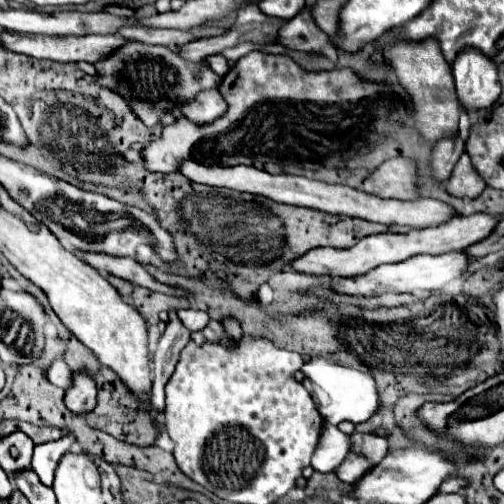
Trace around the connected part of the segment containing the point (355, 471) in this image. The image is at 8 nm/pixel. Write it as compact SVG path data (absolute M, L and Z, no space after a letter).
M347 456L333 472L337 474L337 478L343 484L355 484L361 476L365 476L369 470L373 468L373 464L365 458L365 456Z

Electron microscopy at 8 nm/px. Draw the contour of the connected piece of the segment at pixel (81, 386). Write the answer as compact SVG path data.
M73 374L73 388L65 392L65 406L73 414L83 416L95 408L95 396L97 388L93 378L89 378L87 374Z

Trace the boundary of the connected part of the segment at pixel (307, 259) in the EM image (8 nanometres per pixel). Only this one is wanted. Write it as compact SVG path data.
M411 230L409 234L373 234L363 238L359 244L347 250L339 248L315 248L303 254L293 262L293 268L299 272L315 274L315 276L355 276L355 274L365 274L367 270L381 266L381 264L395 264L403 262L411 256L419 254L419 230Z

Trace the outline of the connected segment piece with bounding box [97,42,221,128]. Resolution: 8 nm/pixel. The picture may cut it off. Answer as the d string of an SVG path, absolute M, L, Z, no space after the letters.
M133 42L105 58L97 64L99 78L97 82L105 88L113 88L119 92L133 112L151 128L157 122L169 120L177 110L177 100L191 100L195 94L219 88L221 76L217 76L211 68L201 68L201 78L197 80L191 70L195 70L197 64L189 64L183 58L179 58L175 52L171 52L167 46L151 46L143 42Z

